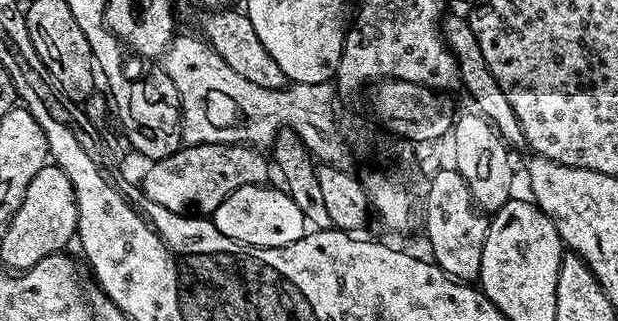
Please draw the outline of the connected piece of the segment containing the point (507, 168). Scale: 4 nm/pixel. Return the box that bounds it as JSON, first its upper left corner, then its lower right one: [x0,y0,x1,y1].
[453,111,515,211]

